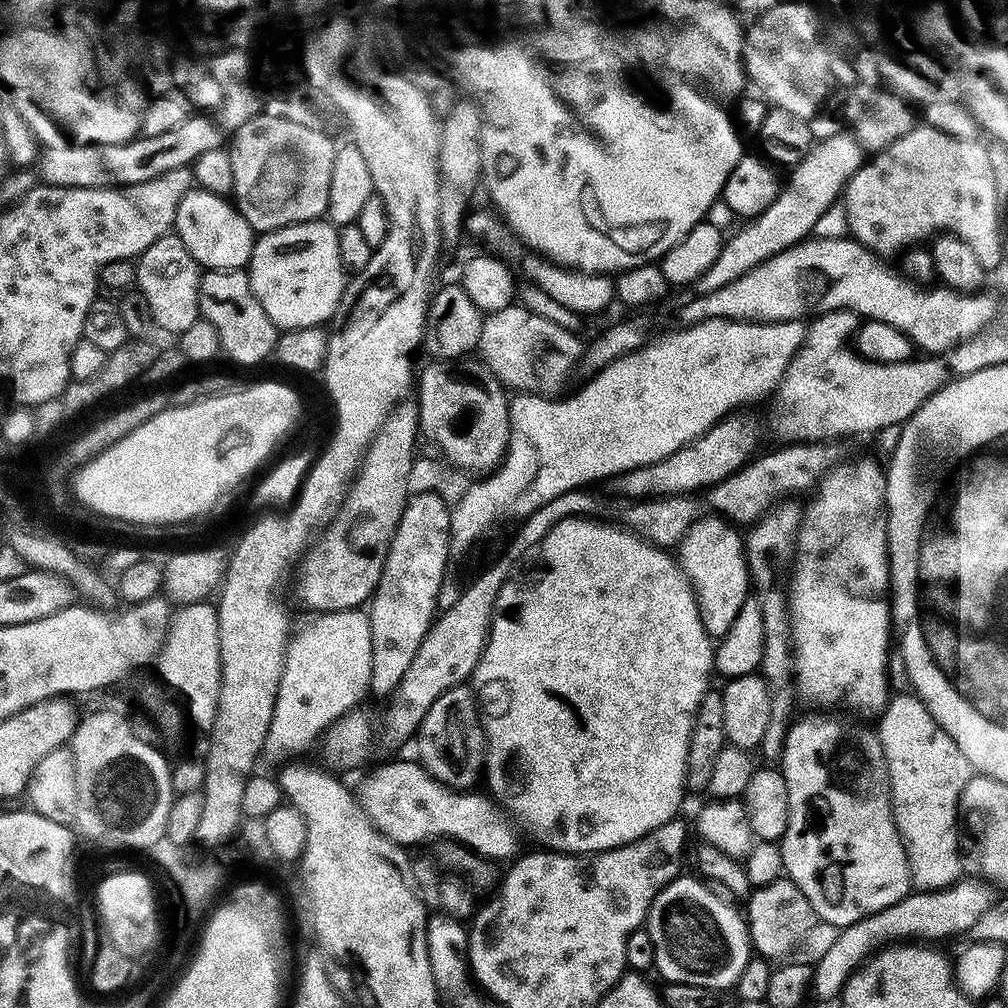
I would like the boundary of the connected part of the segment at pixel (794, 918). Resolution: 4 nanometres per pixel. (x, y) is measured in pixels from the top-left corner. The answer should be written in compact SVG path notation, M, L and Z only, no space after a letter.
M781 878L767 884L762 888L757 888L751 893L753 896L748 900L748 912L746 908L746 919L748 921L748 939L755 955L767 962L784 962L796 952L796 947L807 938L812 932L812 927L818 924L816 911L810 906L806 894L798 890L798 886L793 880Z

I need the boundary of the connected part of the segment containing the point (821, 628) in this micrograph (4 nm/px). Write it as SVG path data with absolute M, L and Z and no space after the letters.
M878 461L844 462L820 481L808 509L805 507L802 512L790 589L792 651L796 654L796 695L803 703L805 700L808 704L817 704L820 710L832 710L835 704L845 704L860 718L876 718L882 712L880 684L888 680L888 643L894 640L894 616L890 611L887 490L888 477Z

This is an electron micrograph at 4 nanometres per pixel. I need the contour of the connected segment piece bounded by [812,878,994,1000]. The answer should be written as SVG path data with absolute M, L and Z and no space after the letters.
M960 880L947 889L936 892L910 892L893 906L876 911L864 919L841 929L836 940L825 950L813 967L813 995L822 1000L836 999L844 984L860 965L880 948L897 942L936 942L958 934L969 933L993 903L993 889L983 881Z

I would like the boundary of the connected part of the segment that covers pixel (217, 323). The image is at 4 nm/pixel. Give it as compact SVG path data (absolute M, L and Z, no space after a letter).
M208 270L200 282L200 310L203 319L218 330L223 355L236 364L260 364L276 351L278 329L262 310L258 298L250 290L247 275L240 270Z

